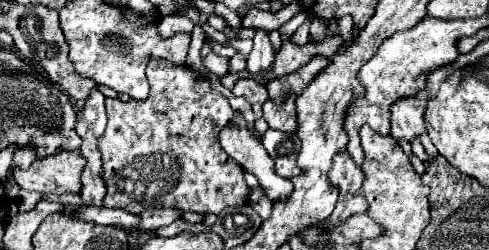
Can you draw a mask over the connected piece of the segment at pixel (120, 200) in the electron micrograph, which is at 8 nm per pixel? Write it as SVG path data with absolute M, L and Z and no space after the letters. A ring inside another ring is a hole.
M151 60L147 66L147 80L151 84L151 96L145 100L121 102L119 98L107 98L107 128L99 138L99 150L103 156L103 182L107 194L103 204L107 208L123 208L131 214L141 214L149 208L177 208L181 212L219 214L225 208L239 208L249 200L249 186L245 184L243 170L221 150L219 130L233 118L233 108L227 96L209 86L205 78L187 66L175 66L165 60Z

